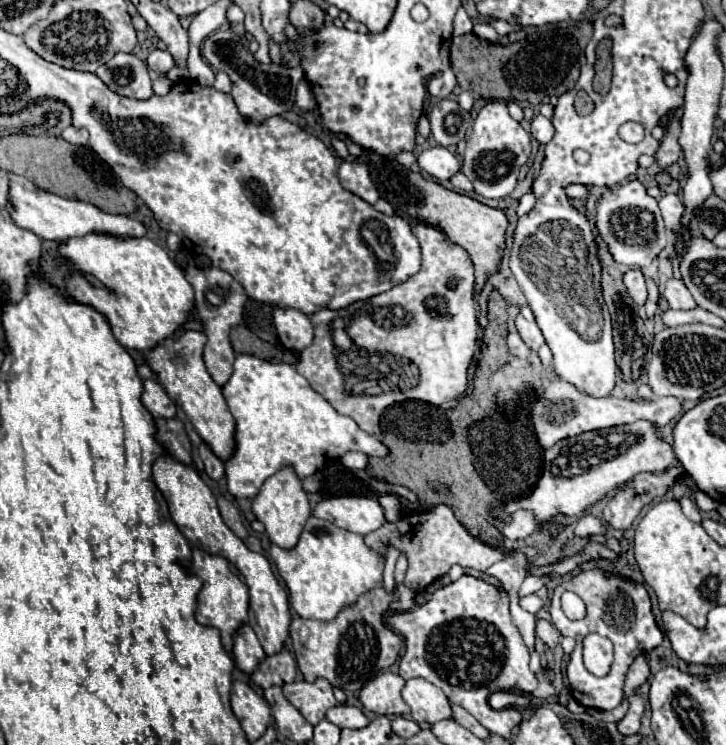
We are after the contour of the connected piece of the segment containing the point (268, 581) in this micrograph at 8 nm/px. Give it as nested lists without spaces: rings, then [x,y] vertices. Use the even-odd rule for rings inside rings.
[[[162,454],[156,458],[152,466],[152,478],[158,490],[164,494],[170,516],[178,530],[198,548],[206,550],[208,554],[220,554],[230,564],[234,564],[240,574],[244,576],[244,582],[248,586],[250,594],[250,608],[248,608],[248,624],[254,628],[262,648],[266,654],[276,654],[280,646],[288,638],[288,626],[290,626],[290,608],[288,608],[288,596],[284,588],[278,584],[270,562],[264,554],[252,552],[244,546],[244,542],[222,522],[216,498],[212,490],[206,486],[206,482],[196,474],[192,466],[186,466],[178,460],[174,460],[170,454]]]

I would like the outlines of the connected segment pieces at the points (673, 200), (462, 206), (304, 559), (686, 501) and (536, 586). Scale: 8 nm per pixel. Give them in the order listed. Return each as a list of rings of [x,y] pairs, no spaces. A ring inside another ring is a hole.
[[[664,194],[658,200],[658,206],[660,206],[666,228],[670,228],[674,234],[686,234],[684,228],[680,228],[680,214],[684,212],[684,204],[682,204],[680,196],[678,194]]]
[[[370,152],[368,168],[370,168],[372,182],[376,184],[376,190],[392,206],[396,204],[398,214],[408,214],[410,218],[426,222],[436,228],[440,226],[454,244],[462,246],[470,254],[470,260],[474,264],[474,292],[477,294],[482,289],[484,280],[498,270],[498,262],[502,258],[504,234],[508,224],[504,212],[484,206],[466,194],[458,194],[448,188],[442,188],[438,182],[426,180],[420,172],[410,172],[404,166],[400,166],[394,158],[386,158],[376,152]]]
[[[316,516],[308,518],[294,548],[284,550],[270,544],[270,556],[280,578],[286,582],[290,606],[302,618],[332,620],[346,604],[352,604],[360,594],[382,584],[384,558],[370,550],[360,534],[342,530]]]
[[[684,496],[684,498],[680,498],[680,504],[682,504],[684,514],[686,514],[686,516],[688,516],[692,522],[700,522],[700,520],[702,520],[700,510],[698,510],[696,502],[692,500],[692,496]]]
[[[528,574],[522,588],[520,588],[520,594],[526,596],[526,594],[534,594],[536,590],[540,590],[542,586],[546,586],[554,576],[552,574],[542,574],[542,576],[536,576],[536,574]]]

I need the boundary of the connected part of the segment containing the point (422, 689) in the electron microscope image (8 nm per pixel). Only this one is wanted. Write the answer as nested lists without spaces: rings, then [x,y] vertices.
[[[424,678],[406,680],[402,698],[410,706],[410,714],[420,726],[430,726],[432,722],[446,720],[452,714],[446,694]]]

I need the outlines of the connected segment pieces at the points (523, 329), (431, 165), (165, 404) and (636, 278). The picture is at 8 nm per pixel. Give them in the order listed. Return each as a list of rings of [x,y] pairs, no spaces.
[[[520,314],[516,316],[516,328],[518,328],[520,338],[526,342],[526,346],[528,346],[530,350],[538,350],[538,348],[544,344],[544,336],[542,336],[540,328],[538,328],[534,322],[524,320]]]
[[[434,146],[434,148],[424,150],[418,156],[418,164],[422,170],[426,170],[432,178],[436,178],[440,182],[448,182],[454,174],[458,174],[462,170],[456,154],[452,154],[444,146]]]
[[[144,380],[144,394],[142,404],[154,418],[174,418],[176,404],[166,396],[164,388],[156,380]]]
[[[628,270],[624,274],[624,286],[630,294],[630,298],[638,304],[638,306],[644,306],[646,302],[646,282],[644,282],[644,274],[640,270]]]

